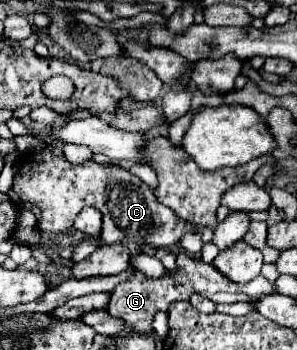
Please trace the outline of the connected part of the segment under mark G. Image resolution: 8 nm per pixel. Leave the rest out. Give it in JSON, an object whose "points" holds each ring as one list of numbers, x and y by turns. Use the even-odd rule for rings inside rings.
{"points":[[177,254,177,270,169,270,167,274,163,274,161,278,147,278,143,276,139,270,133,270,131,276,121,282,119,286,115,286,115,290,111,292,111,300,109,300,109,314,113,314,115,318,121,318,123,322,127,322,129,326,137,326,139,330,151,334,153,332,153,316,157,310,167,312,171,302,179,302,179,300,189,300,191,294,201,294,203,298,209,298,215,304,221,302,253,302,257,298,261,298,263,294,273,294,273,284,269,280,265,280,263,276,257,276,255,280,247,282,245,286,239,286,235,282,227,282,227,278,223,278,223,274,219,274,219,270,215,270,213,264,205,264,203,260,195,260,189,254]]}

